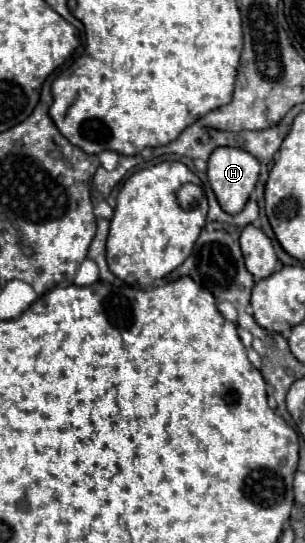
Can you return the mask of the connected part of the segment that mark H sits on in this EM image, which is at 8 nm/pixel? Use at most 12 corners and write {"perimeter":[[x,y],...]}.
{"perimeter":[[216,148],[210,186],[238,214],[260,176],[260,162],[240,148]]}

